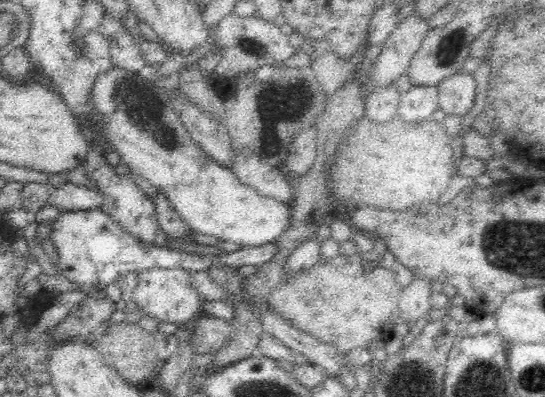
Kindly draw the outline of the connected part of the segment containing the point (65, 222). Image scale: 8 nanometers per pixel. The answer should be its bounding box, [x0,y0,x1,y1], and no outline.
[50,209,279,288]

